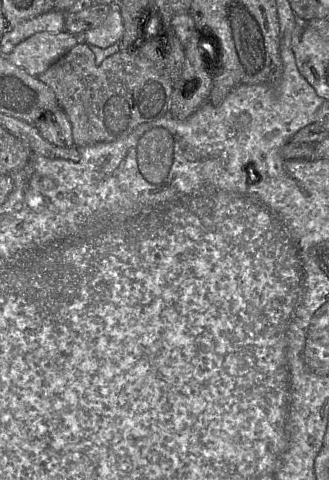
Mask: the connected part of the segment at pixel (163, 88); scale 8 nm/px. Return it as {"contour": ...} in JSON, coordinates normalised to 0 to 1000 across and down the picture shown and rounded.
{"contour":[[[261,90],[234,92],[119,160],[164,190],[216,254],[225,302],[243,308],[371,290],[422,260],[489,246],[517,225],[526,192],[520,165],[462,127],[362,104],[292,135]]]}

